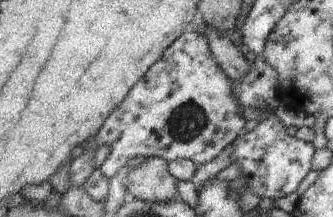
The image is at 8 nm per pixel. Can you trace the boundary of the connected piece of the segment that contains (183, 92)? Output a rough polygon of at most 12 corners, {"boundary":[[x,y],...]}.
{"boundary":[[186,31],[93,140],[213,162],[245,129],[233,80]]}

